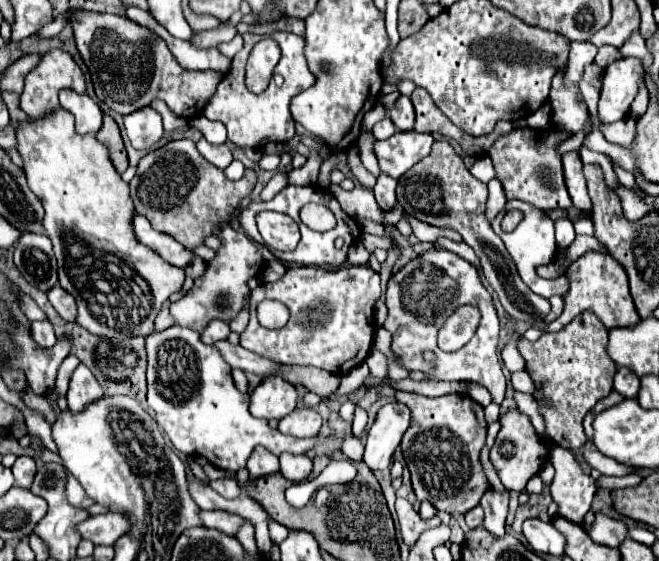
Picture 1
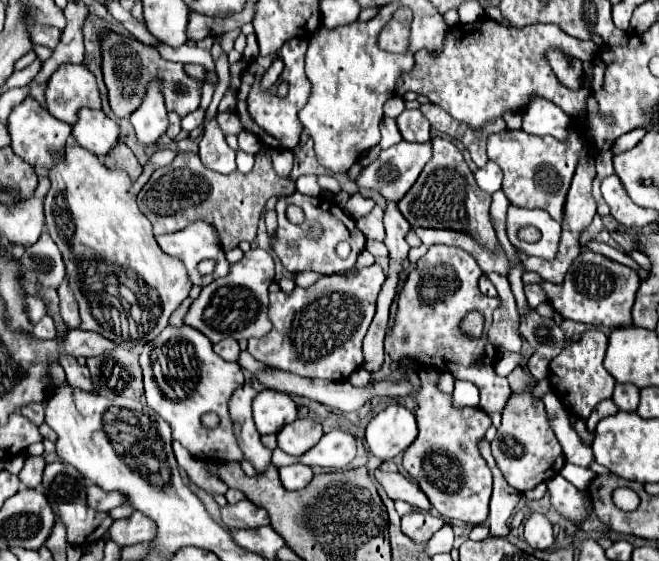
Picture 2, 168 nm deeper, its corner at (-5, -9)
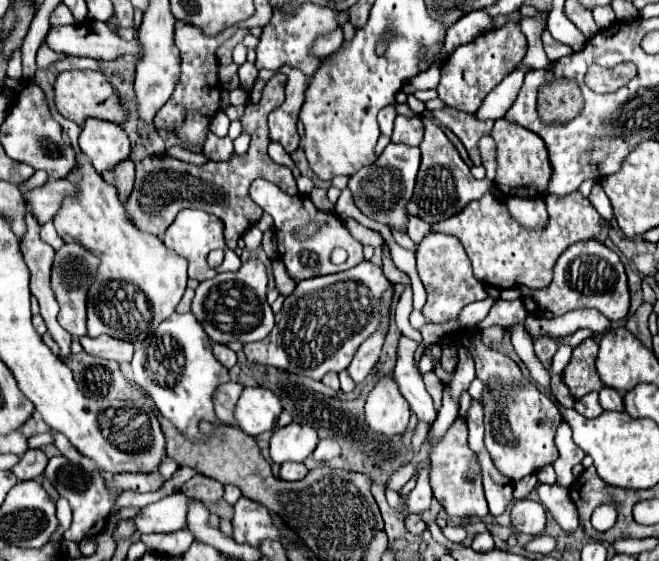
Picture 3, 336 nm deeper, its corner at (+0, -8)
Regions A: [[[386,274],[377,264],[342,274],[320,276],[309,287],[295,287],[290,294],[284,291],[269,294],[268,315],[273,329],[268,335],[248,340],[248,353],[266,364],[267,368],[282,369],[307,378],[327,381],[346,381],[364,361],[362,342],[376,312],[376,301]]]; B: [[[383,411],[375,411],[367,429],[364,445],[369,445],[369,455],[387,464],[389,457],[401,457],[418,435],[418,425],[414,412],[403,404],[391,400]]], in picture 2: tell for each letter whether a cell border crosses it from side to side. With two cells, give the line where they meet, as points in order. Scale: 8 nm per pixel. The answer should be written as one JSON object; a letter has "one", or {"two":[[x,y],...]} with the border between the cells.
{"A":"one","B":"one"}

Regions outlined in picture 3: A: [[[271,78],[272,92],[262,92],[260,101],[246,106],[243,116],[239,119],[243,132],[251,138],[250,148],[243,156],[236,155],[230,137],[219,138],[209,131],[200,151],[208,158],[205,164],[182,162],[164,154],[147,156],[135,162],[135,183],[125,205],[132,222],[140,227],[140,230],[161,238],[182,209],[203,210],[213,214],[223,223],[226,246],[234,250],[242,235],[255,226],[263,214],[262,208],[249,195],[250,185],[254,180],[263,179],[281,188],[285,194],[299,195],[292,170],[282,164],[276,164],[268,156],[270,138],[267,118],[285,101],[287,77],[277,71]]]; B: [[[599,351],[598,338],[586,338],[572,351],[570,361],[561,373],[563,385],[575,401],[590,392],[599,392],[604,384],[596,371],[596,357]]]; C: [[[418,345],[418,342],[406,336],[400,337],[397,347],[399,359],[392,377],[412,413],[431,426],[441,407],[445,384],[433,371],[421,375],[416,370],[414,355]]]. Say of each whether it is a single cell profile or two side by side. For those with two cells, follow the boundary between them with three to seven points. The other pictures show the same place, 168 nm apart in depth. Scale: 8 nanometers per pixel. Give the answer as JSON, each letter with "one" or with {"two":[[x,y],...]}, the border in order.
{"A":{"two":[[235,153],[225,161],[208,161]]},"B":"one","C":{"two":[[423,375],[424,387],[436,411]]}}

